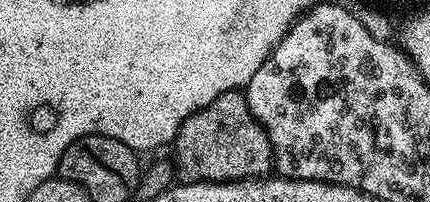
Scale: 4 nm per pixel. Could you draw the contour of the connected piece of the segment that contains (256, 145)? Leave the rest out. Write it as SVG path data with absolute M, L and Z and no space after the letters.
M240 90L218 94L210 106L186 118L176 135L175 148L174 176L177 181L186 184L254 180L267 177L274 168L268 135L253 118L247 95Z

